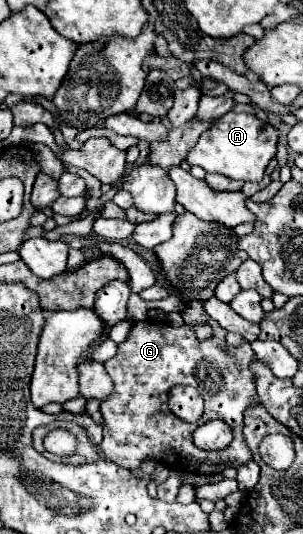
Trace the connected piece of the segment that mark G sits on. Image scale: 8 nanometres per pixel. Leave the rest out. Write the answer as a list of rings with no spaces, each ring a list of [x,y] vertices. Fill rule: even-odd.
[[[192,302],[184,310],[184,326],[170,326],[166,322],[136,322],[130,330],[130,336],[124,344],[118,346],[118,354],[104,362],[106,372],[114,382],[114,390],[110,398],[102,400],[102,418],[104,418],[104,434],[100,444],[94,445],[80,428],[72,430],[78,432],[78,446],[74,455],[57,456],[48,452],[42,446],[44,436],[54,428],[68,428],[64,420],[56,420],[48,426],[38,426],[34,430],[34,448],[52,462],[64,464],[83,464],[96,461],[101,451],[104,458],[110,458],[122,468],[134,470],[140,466],[144,458],[154,458],[170,468],[192,472],[192,474],[218,474],[228,466],[240,466],[252,460],[250,448],[244,440],[242,426],[244,426],[244,410],[250,404],[258,402],[256,388],[254,388],[254,374],[250,372],[248,364],[254,356],[250,344],[236,346],[232,356],[224,352],[226,330],[218,326],[210,316],[204,314],[200,302]],[[208,324],[214,330],[214,336],[200,342],[196,338],[194,326]],[[176,384],[190,384],[200,390],[206,400],[206,410],[202,422],[220,418],[234,426],[234,440],[230,446],[218,452],[206,452],[194,446],[192,432],[198,424],[188,424],[178,418],[168,408],[168,390]]]

